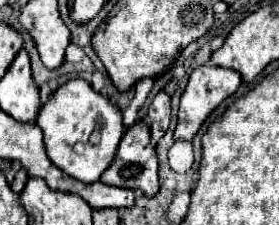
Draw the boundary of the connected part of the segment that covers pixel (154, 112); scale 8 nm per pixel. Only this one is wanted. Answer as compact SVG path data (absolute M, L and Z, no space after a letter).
M160 91L148 109L148 127L152 133L152 143L156 143L170 125L170 97Z

